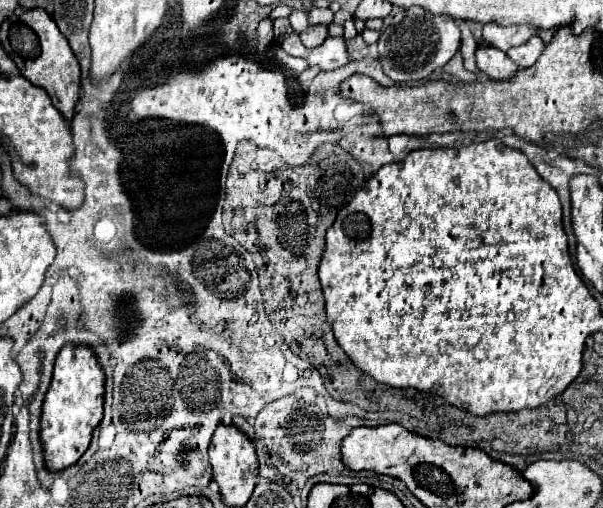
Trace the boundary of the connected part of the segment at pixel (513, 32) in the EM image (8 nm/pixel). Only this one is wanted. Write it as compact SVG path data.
M486 23L484 25L484 41L500 51L508 51L510 47L522 45L528 41L536 29L530 29L530 25L500 25L500 23Z

